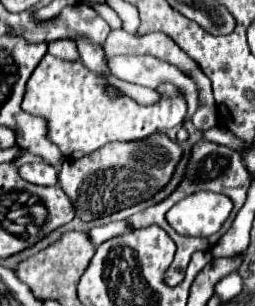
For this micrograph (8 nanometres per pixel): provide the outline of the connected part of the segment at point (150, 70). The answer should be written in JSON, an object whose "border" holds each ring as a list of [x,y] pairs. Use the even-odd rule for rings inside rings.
{"border":[[[116,56],[108,60],[108,66],[116,78],[132,84],[140,84],[152,90],[156,90],[162,84],[172,84],[180,88],[180,94],[188,104],[188,118],[192,118],[192,114],[198,108],[198,92],[194,82],[176,66],[164,60],[158,60],[154,56]]]}

